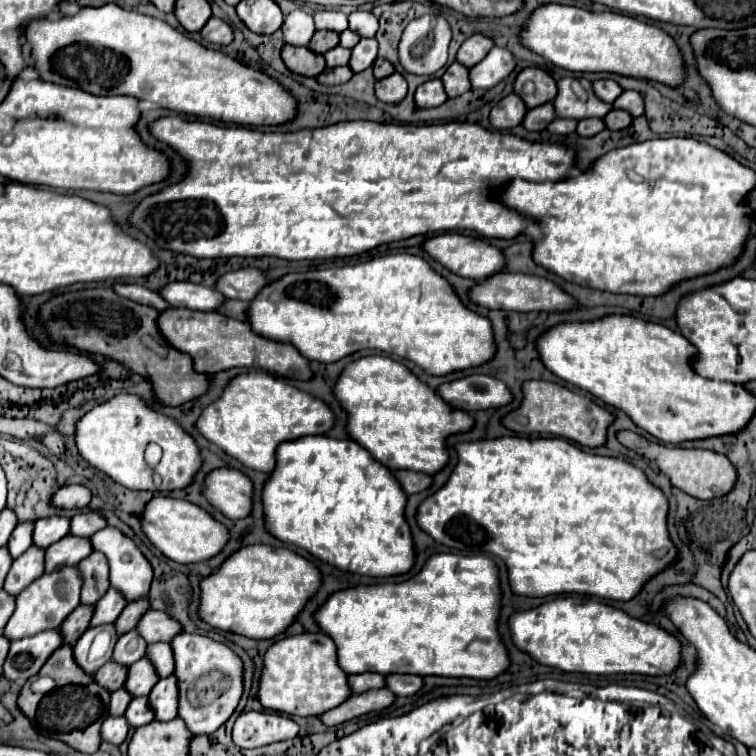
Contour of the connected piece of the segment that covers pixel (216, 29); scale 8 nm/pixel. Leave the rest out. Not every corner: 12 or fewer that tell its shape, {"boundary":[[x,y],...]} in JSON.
{"boundary":[[210,18],[200,36],[212,44],[232,42],[232,28]]}

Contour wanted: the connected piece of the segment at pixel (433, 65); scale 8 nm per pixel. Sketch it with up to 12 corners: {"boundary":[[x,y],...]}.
{"boundary":[[438,14],[412,20],[400,38],[400,64],[434,74],[452,32]]}

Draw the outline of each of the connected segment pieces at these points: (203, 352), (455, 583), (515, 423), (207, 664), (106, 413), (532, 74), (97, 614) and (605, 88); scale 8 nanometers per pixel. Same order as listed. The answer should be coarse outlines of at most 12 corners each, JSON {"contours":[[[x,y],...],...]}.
{"contours":[[[166,308],[156,326],[214,374],[252,368],[308,380],[308,360],[218,312]],[[434,554],[328,596],[346,674],[496,678],[498,568]],[[544,380],[524,382],[522,404],[502,418],[596,448],[614,416]],[[212,638],[170,640],[178,716],[216,732],[242,696],[242,662]],[[132,394],[76,422],[78,454],[116,484],[154,490],[148,442],[160,490],[200,468],[190,434]],[[524,68],[514,84],[536,84],[532,96],[520,94],[528,108],[550,102],[558,88],[552,76],[540,68]],[[110,588],[96,604],[90,626],[112,624],[126,606]],[[596,80],[592,84],[596,96],[614,102],[622,88],[614,80]]]}

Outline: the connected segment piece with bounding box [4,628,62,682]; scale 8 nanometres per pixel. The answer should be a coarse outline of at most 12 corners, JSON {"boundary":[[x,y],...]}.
{"boundary":[[56,628],[12,642],[4,678],[32,678],[62,638]]}

